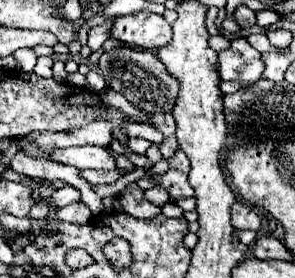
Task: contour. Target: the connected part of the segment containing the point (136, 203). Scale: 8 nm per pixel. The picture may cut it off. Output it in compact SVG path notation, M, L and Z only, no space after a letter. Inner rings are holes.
M130 184L120 196L118 196L120 204L122 204L122 212L134 216L134 218L154 218L160 214L160 208L156 208L154 204L146 202L142 196L142 190L136 184Z

